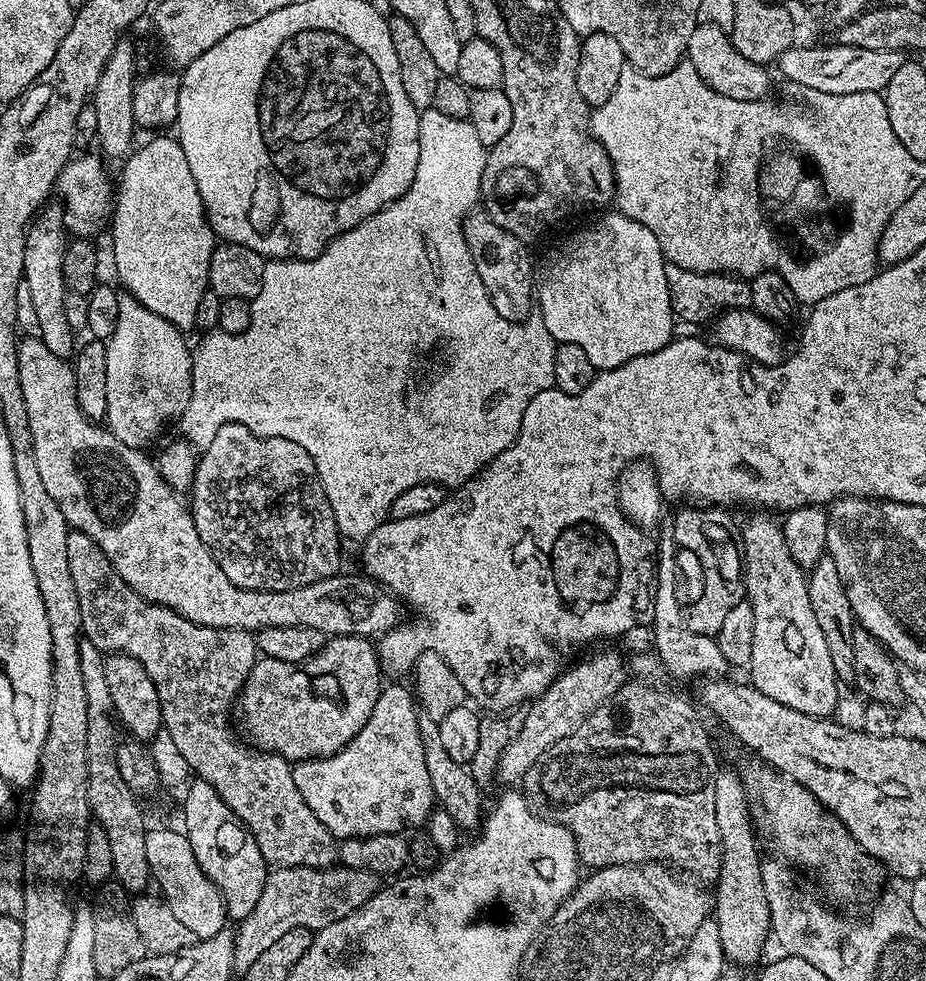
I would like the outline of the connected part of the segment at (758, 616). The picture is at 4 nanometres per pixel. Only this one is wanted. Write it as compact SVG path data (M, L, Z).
M752 510L747 514L749 516L745 518L740 532L738 528L738 540L742 545L744 591L748 605L754 610L754 642L750 646L750 662L747 666L747 671L752 672L750 683L753 688L762 690L766 698L774 698L774 702L782 702L782 706L790 706L790 710L821 718L831 717L840 700L841 685L834 670L834 662L830 662L826 634L822 634L818 618L814 618L814 606L810 606L805 569L794 562L786 546L781 521L775 515L764 510Z

